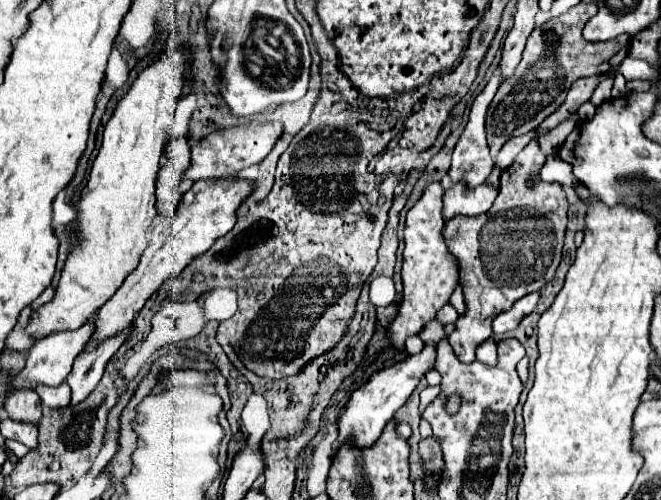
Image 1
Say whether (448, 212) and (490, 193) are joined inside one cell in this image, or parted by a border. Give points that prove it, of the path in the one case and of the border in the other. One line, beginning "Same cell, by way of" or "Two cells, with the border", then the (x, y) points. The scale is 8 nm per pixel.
Same cell, by way of (470, 202)

